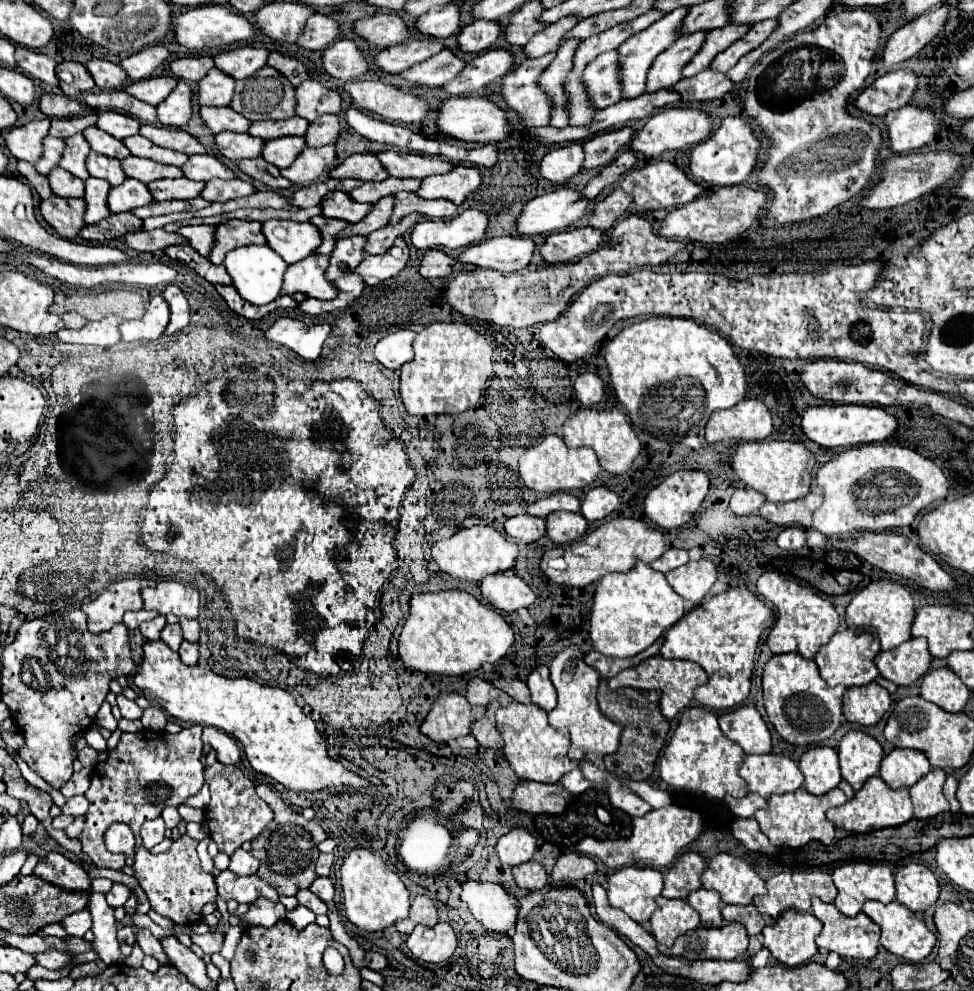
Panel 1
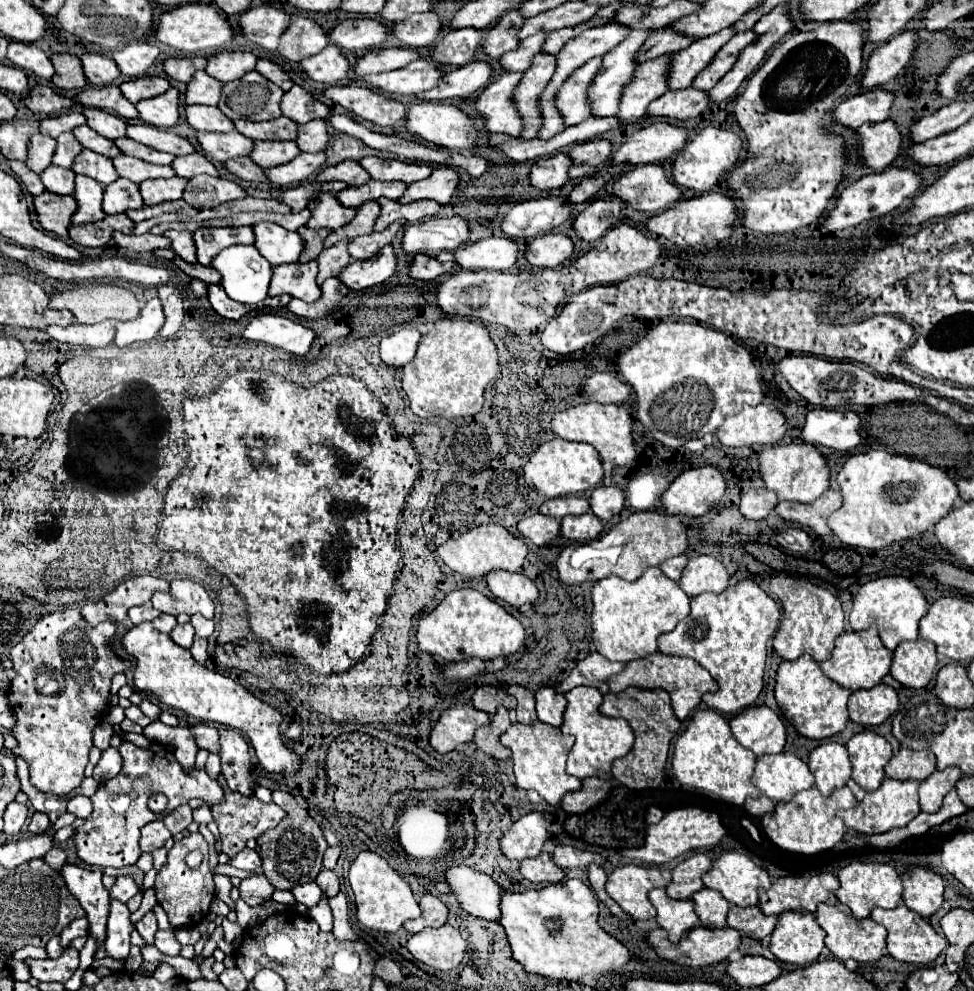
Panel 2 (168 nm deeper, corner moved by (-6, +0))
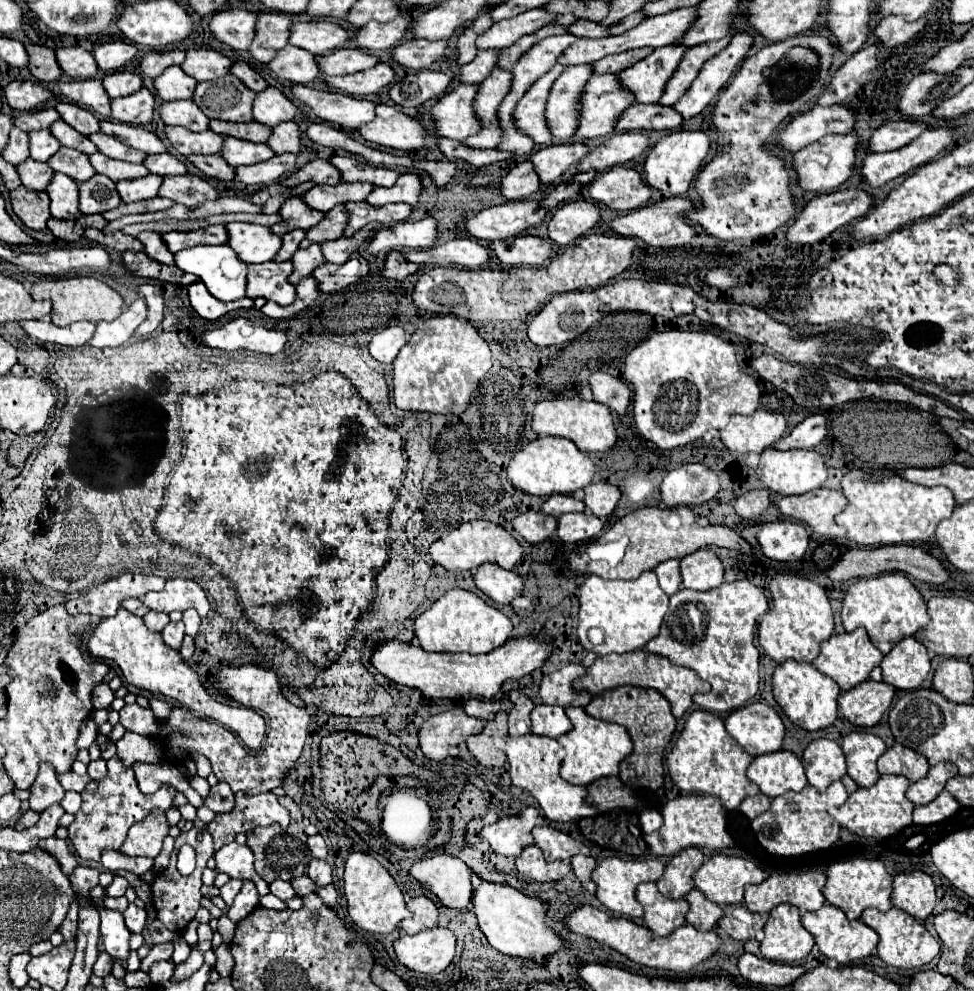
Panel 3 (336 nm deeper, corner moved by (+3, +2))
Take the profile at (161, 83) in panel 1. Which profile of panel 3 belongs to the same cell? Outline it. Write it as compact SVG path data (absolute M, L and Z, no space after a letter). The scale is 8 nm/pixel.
M118 71L118 73L110 73L102 77L102 87L106 89L106 93L114 99L114 97L124 97L124 95L132 95L142 87L142 79L136 73L130 71Z

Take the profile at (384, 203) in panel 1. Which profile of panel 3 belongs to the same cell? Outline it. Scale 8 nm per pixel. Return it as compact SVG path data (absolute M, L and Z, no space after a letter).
M336 205L334 209L324 213L324 219L318 225L314 225L314 229L306 231L306 237L302 239L300 247L306 249L312 243L324 243L342 237L342 229L346 227L346 221L348 221L348 213L344 205Z

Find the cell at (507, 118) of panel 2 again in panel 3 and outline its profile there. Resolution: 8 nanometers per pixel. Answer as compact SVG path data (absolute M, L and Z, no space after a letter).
M456 85L430 109L434 135L446 139L466 139L480 131L480 121L472 111L478 85Z

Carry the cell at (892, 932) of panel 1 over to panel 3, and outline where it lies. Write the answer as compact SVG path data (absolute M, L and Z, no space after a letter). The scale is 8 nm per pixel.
M892 907L886 913L882 913L878 909L866 909L860 919L878 933L878 937L880 937L878 957L886 965L900 967L900 969L920 969L922 965L928 965L940 953L940 943L928 933L924 923L920 923L912 915L904 913L902 909Z

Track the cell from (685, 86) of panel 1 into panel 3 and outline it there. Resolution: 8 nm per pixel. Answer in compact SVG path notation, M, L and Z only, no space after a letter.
M658 103L652 105L630 105L622 117L618 117L614 131L662 131L662 129L676 129L682 125L682 117L672 107L664 107Z

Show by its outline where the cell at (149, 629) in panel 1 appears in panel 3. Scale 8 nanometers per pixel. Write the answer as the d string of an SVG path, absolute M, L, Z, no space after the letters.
M148 611L148 613L144 615L144 623L146 623L146 627L148 627L150 631L162 631L162 629L170 623L170 619L168 619L166 613Z

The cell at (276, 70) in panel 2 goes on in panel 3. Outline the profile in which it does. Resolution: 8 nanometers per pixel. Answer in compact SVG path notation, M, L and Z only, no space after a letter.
M238 61L238 63L234 63L232 65L232 69L230 69L230 73L234 75L234 77L238 77L248 89L252 89L252 91L264 91L268 85L266 85L266 81L248 65L248 63L242 63L242 61Z

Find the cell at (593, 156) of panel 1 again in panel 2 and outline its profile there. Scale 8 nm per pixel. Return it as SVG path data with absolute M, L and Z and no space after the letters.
M591 139L571 147L567 151L567 155L573 159L571 179L591 175L597 169L597 165L603 165L611 159L611 153L613 153L613 143L607 139Z

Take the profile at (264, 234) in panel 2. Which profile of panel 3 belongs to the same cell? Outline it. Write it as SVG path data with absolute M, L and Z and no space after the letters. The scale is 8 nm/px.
M226 223L228 245L238 253L244 263L266 263L278 253L282 239L268 227L250 223Z

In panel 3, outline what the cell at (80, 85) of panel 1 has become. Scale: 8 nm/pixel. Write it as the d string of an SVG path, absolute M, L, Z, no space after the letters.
M26 45L26 53L30 57L28 69L30 69L30 73L38 81L50 83L50 81L58 81L60 79L62 71L60 71L56 55L54 55L54 51L50 47L44 47L44 45Z

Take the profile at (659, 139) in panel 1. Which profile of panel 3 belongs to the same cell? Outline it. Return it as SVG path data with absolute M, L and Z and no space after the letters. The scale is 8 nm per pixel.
M616 133L608 141L592 149L580 163L578 171L596 171L602 173L610 167L624 165L632 159L642 157L648 151L648 137L642 133Z

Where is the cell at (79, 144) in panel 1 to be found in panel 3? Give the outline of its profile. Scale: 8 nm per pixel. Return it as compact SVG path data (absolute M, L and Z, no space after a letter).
M48 129L32 131L32 133L28 133L28 137L30 137L30 157L36 161L48 161L52 157L52 153L56 153L60 147L60 143L54 141L54 137Z

